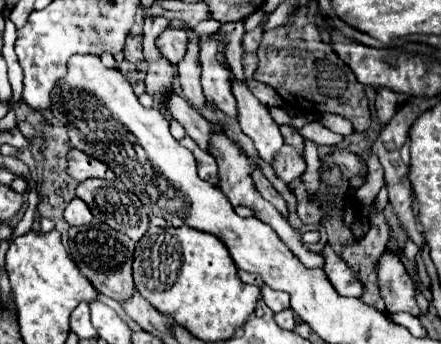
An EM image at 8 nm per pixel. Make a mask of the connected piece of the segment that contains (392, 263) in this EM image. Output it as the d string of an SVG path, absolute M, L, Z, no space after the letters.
M385 252L379 262L379 288L381 296L385 298L387 312L409 312L419 316L419 308L415 302L415 288L413 282L403 266L403 262L395 256Z

